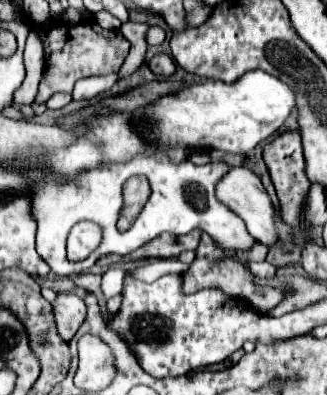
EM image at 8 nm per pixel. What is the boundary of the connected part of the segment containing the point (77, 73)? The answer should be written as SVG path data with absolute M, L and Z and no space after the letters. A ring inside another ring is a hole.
M50 19L48 23L34 23L28 21L30 29L38 33L44 45L44 75L38 87L38 95L34 99L36 105L46 103L46 101L57 92L72 93L72 87L78 79L90 77L90 75L108 75L116 73L120 65L124 63L128 51L130 51L130 41L120 33L120 31L108 31L102 29L96 21L80 21L80 23L66 23L62 19L54 21Z

